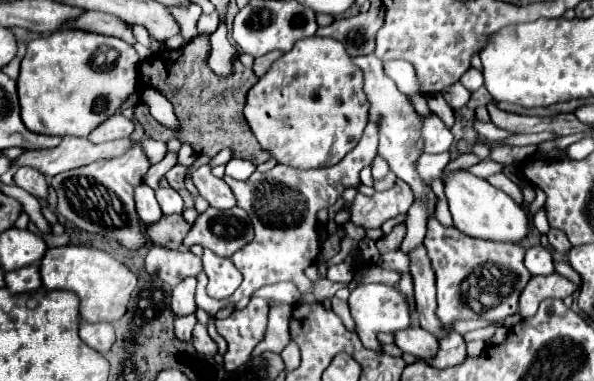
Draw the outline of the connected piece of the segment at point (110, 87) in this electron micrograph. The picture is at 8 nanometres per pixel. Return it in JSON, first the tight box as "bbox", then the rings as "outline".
{"bbox":[17,27,141,137],"outline":[[[63,27],[57,33],[29,41],[17,87],[21,119],[27,129],[59,137],[87,137],[141,87],[139,55],[133,45],[117,37]]]}

